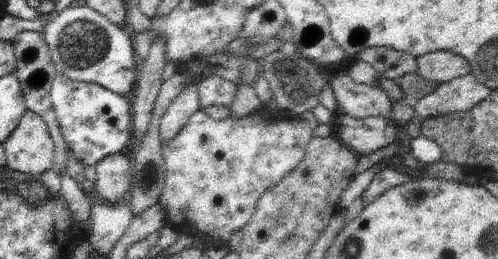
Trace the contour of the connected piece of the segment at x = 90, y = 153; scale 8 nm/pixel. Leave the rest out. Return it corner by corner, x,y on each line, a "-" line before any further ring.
62,74
55,76
50,94
60,132
85,167
96,166
106,156
126,152
131,146
133,122
130,97
120,96
94,82
70,80

